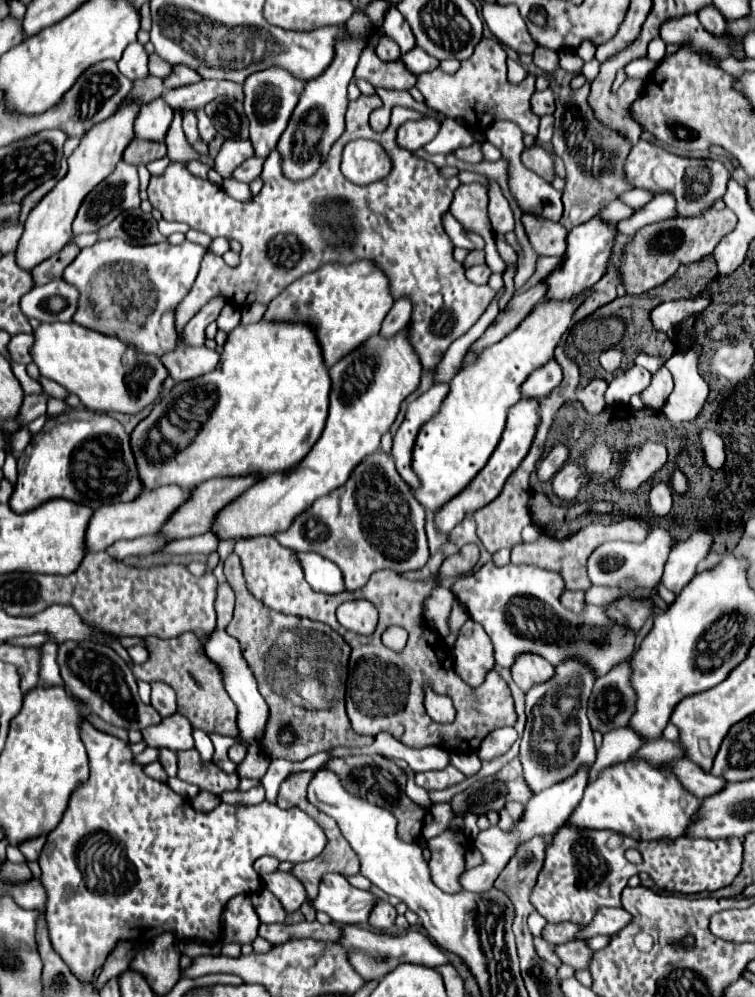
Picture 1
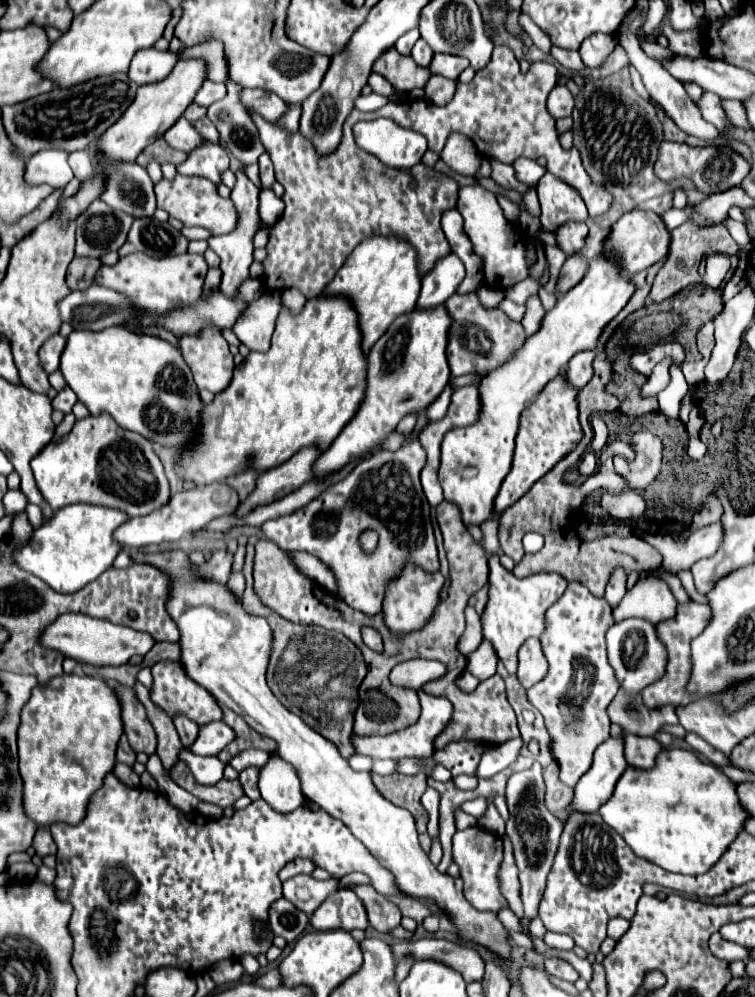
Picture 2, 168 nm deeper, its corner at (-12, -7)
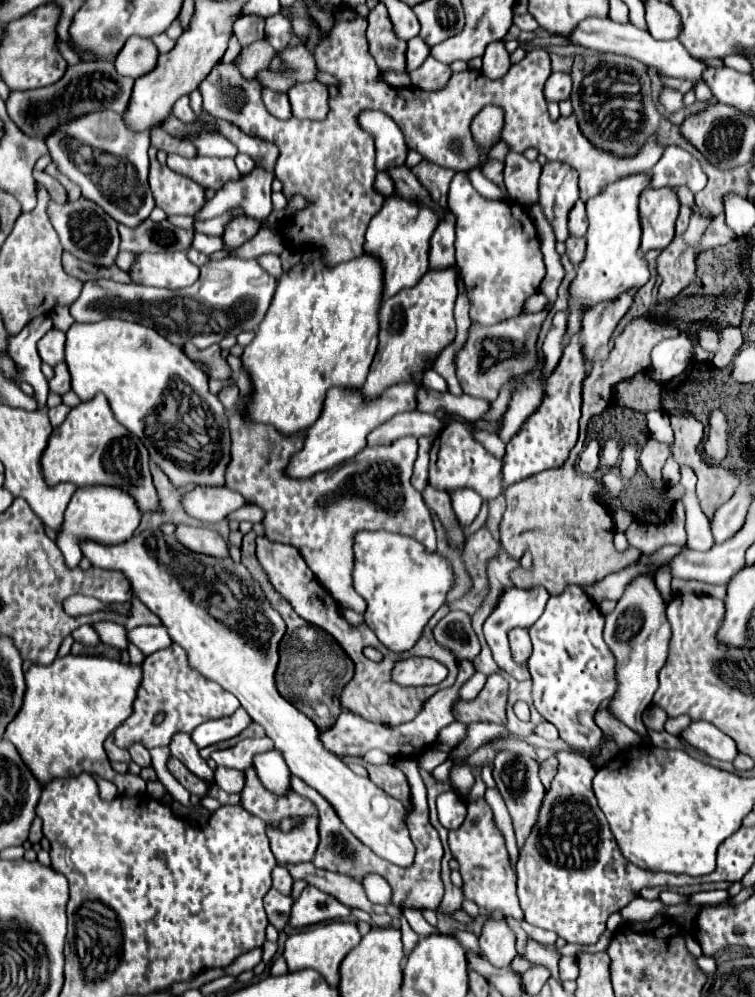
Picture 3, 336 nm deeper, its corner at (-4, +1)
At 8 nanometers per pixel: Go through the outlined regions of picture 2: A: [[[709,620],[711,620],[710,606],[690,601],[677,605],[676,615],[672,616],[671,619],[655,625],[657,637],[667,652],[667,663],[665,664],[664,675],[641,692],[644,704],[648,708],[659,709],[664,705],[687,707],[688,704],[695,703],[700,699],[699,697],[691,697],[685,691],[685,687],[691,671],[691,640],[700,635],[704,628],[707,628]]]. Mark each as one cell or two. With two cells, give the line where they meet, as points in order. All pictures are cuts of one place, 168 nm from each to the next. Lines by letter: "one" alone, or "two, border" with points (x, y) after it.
A: one

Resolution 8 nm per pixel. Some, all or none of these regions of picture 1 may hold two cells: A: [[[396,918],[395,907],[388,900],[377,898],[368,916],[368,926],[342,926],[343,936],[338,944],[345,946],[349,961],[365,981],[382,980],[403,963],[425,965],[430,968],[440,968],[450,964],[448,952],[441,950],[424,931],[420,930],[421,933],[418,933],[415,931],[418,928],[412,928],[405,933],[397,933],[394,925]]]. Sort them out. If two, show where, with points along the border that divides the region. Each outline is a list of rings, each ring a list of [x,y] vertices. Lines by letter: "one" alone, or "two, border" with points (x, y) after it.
A: two, border (367, 927), (377, 931), (396, 932)

